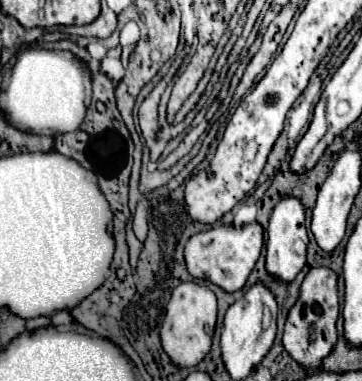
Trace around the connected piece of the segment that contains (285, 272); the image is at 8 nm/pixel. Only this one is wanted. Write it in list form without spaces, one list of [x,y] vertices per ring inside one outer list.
[[[287,197],[273,209],[273,215],[269,219],[267,259],[265,259],[267,273],[277,277],[283,283],[291,283],[297,277],[297,273],[307,265],[307,259],[305,259],[307,243],[309,239],[305,231],[305,207],[295,197]]]

